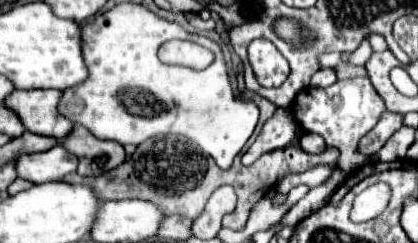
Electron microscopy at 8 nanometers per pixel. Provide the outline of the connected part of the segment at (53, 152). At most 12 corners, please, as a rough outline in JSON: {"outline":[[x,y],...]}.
{"outline":[[62,145],[22,155],[18,177],[32,183],[62,181],[78,157]]}

